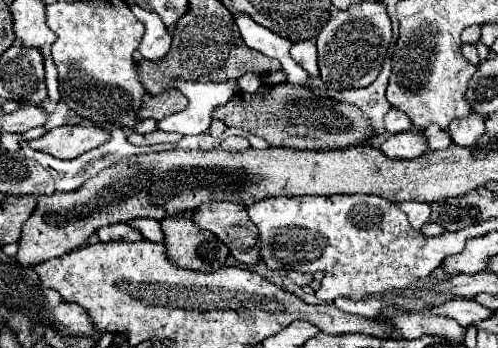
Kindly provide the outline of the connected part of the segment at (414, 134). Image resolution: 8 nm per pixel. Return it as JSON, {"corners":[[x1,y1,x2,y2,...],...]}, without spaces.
{"corners":[[416,129,390,135,386,141,382,141,380,149,384,155,388,155,392,159,416,159,416,157,428,153,424,133,416,131]]}

